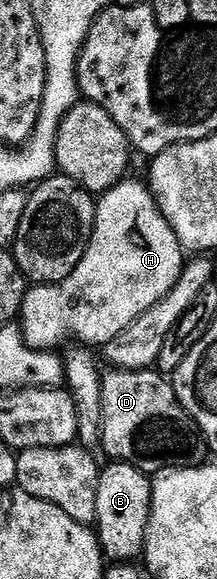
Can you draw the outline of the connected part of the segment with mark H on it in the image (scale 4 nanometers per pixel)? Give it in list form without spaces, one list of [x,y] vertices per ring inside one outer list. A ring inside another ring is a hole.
[[[128,177],[99,196],[96,228],[78,269],[60,283],[36,285],[26,293],[18,326],[30,346],[38,351],[52,351],[59,343],[67,344],[73,335],[73,340],[81,344],[103,348],[171,293],[184,271],[186,252],[170,226],[165,226],[164,231],[156,227],[139,231],[136,226],[147,215],[161,218],[160,207],[147,182],[135,183]],[[112,219],[120,227],[129,223],[132,228],[118,232],[116,239],[108,243]]]

